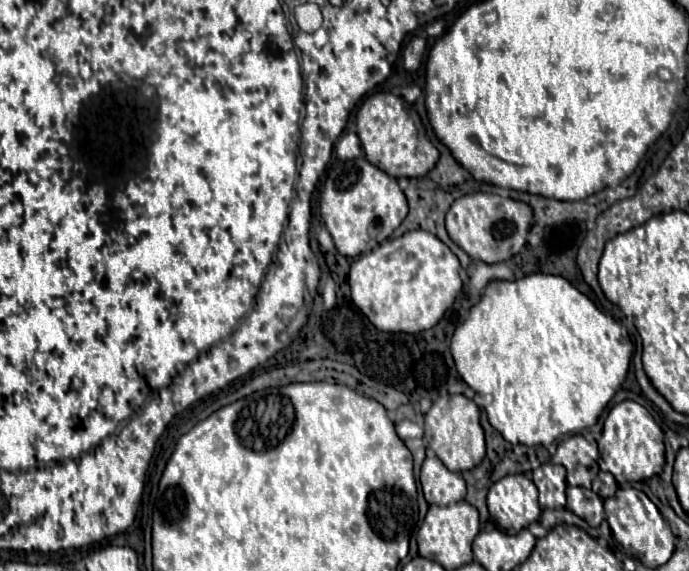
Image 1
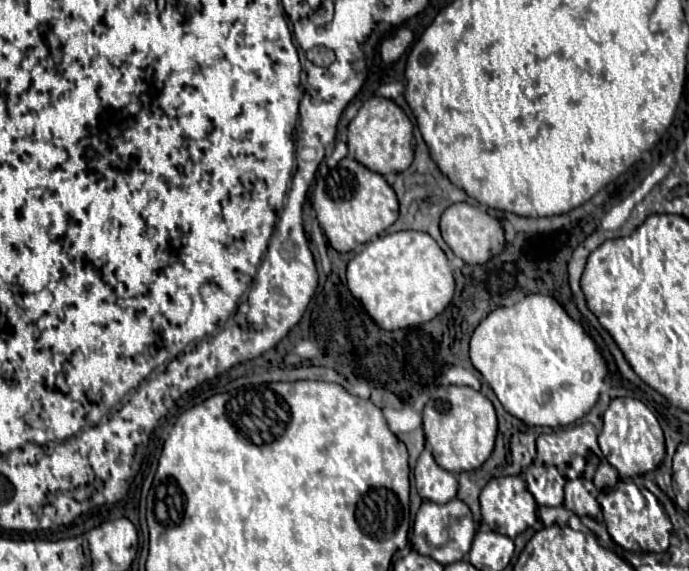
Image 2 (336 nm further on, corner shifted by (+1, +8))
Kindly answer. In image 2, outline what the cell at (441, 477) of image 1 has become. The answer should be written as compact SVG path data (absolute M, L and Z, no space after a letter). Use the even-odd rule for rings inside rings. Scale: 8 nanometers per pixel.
M426 444L424 452L420 454L418 464L414 468L414 480L416 480L418 494L426 500L446 504L448 500L456 498L456 490L458 490L456 474L440 468L436 464L428 444Z

